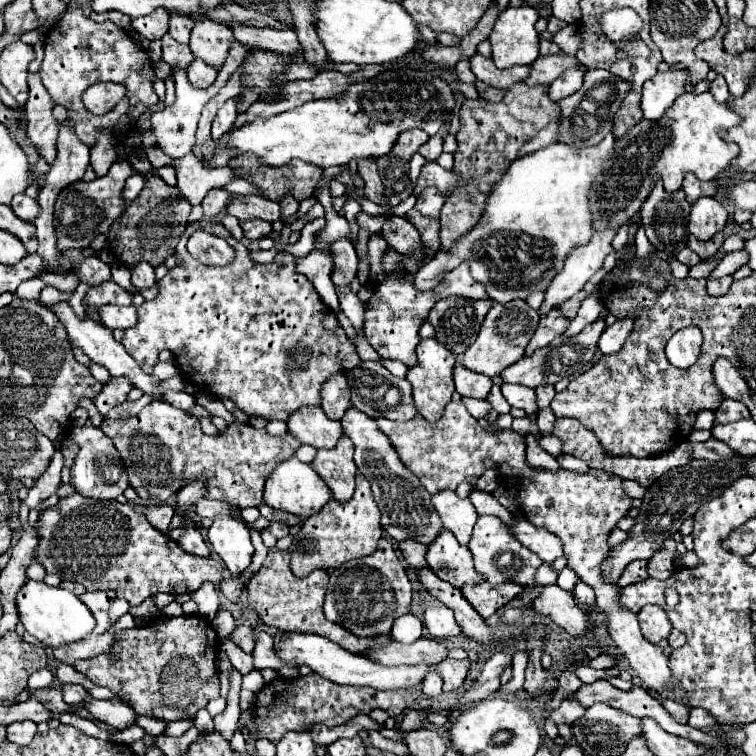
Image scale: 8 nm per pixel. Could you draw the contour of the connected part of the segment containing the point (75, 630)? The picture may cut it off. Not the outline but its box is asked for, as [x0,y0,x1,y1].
[15,578,95,648]

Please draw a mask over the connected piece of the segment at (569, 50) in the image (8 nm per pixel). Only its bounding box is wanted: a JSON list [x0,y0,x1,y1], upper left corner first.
[552,25,581,55]

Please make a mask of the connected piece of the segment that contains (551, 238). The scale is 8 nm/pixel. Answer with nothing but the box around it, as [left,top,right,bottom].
[415,133,615,304]

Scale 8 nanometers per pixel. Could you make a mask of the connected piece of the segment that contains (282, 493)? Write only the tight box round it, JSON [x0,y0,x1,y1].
[263,458,331,518]

